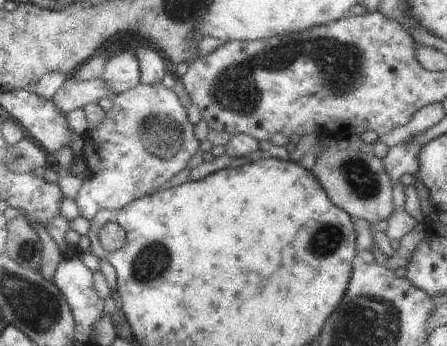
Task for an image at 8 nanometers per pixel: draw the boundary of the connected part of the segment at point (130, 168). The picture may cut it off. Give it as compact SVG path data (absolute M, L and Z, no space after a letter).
M137 83L132 89L112 96L111 108L103 113L103 121L97 127L86 129L82 135L83 159L85 165L91 169L93 178L99 173L111 173L113 183L119 183L121 177L121 199L113 199L113 209L124 207L136 198L145 196L150 191L161 187L165 181L171 179L187 166L187 162L199 150L199 140L193 135L194 124L187 121L187 109L181 106L173 89L167 89L161 83L144 85Z

